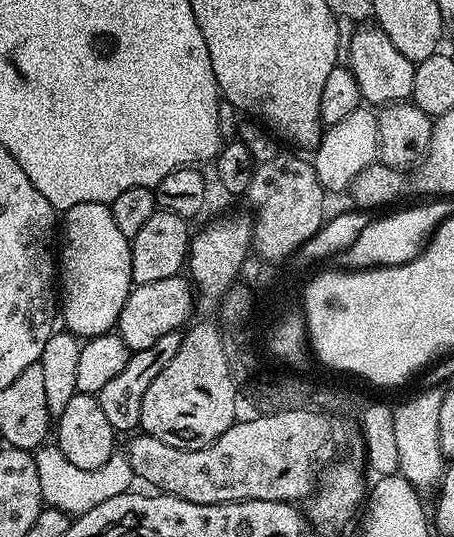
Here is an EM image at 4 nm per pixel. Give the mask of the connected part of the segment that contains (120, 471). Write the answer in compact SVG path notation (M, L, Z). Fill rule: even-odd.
M41 446L35 449L34 455L38 466L38 478L42 482L42 498L45 505L67 512L72 518L94 510L94 506L106 502L106 498L114 498L129 491L134 484L130 462L124 454L113 454L106 462L106 466L98 466L98 470L82 470L74 466L74 462L69 462L66 454L62 454L62 450L55 446Z

